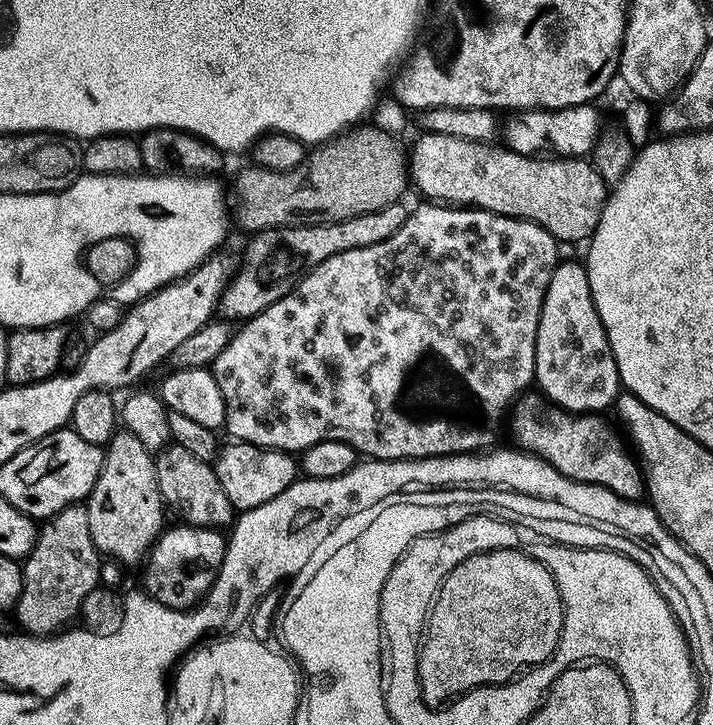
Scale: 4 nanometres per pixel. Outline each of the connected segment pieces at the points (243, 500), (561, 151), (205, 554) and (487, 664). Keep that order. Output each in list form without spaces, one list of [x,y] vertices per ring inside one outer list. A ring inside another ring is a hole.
[[[232,440],[225,448],[223,445],[216,453],[214,467],[222,491],[225,492],[226,498],[230,498],[237,513],[249,512],[270,502],[270,498],[278,498],[282,490],[295,484],[298,479],[298,460],[293,453],[283,452],[277,448],[254,446],[241,440]]]
[[[592,104],[555,109],[523,109],[512,116],[504,132],[505,145],[512,152],[533,155],[548,155],[563,159],[587,157],[602,133],[600,114]]]
[[[165,527],[152,551],[143,561],[143,591],[167,608],[191,610],[203,601],[212,589],[212,583],[222,570],[224,555],[228,551],[228,542],[223,531],[215,528]]]
[[[495,548],[493,552],[479,552],[476,556],[466,558],[458,566],[454,566],[454,570],[450,570],[450,574],[440,584],[440,591],[437,592],[436,599],[432,601],[428,613],[426,631],[420,646],[420,661],[418,662],[421,698],[429,706],[444,706],[463,696],[466,692],[474,692],[485,686],[505,683],[513,679],[521,670],[527,669],[529,666],[543,664],[556,653],[556,641],[560,638],[563,611],[564,603],[560,597],[556,579],[552,576],[552,571],[544,565],[543,560],[536,560],[533,556],[527,556],[525,552],[518,552],[514,548]]]

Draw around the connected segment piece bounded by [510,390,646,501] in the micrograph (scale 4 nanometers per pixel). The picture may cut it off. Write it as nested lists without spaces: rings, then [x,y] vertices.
[[[529,390],[512,405],[510,420],[511,416],[515,447],[540,457],[566,478],[609,488],[624,500],[639,501],[645,495],[644,473],[637,457],[626,447],[621,433],[616,433],[603,420],[603,415],[567,412],[565,408],[556,407],[539,391]]]

